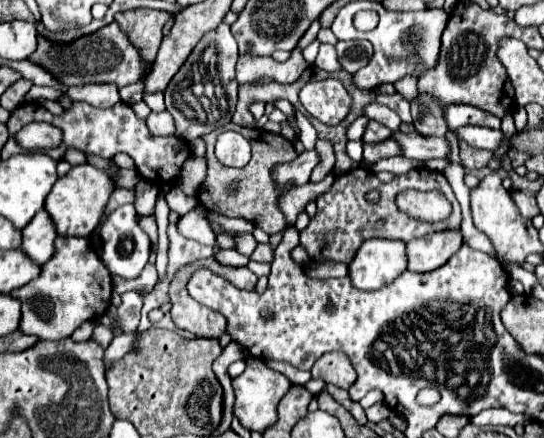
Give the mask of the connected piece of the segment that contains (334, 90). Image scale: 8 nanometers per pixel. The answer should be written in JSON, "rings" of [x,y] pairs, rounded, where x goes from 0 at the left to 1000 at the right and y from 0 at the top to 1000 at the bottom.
{"rings":[[[621,180],[574,185],[551,208],[551,235],[563,253],[603,285],[621,285],[636,272],[647,244],[647,221]]]}

